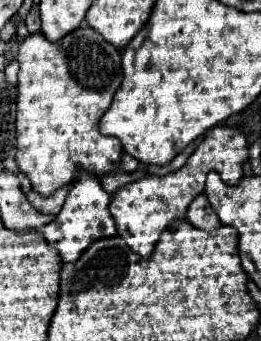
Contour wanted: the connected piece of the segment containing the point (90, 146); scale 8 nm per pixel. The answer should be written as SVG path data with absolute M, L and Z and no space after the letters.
M78 27L56 45L42 33L28 35L20 43L16 57L20 63L16 163L30 179L34 191L52 195L74 179L76 167L94 175L118 171L122 145L116 137L102 135L98 121L122 83L120 57L120 51L92 27Z

